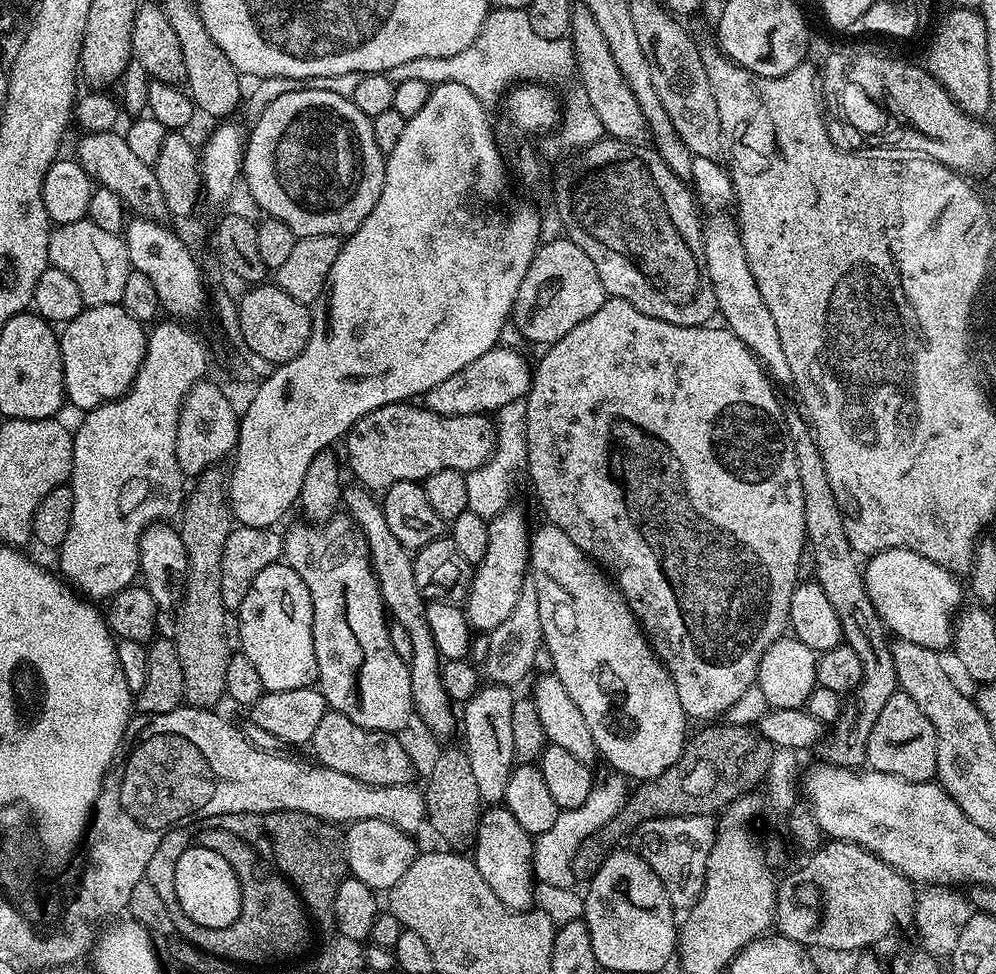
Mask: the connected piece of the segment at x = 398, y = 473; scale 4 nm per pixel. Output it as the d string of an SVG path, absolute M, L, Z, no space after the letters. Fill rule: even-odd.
M412 402L384 404L378 410L358 418L358 422L348 432L348 468L360 479L357 481L363 487L369 490L383 490L394 486L394 482L423 482L430 474L447 468L467 474L482 466L492 456L496 446L496 429L487 415L439 416L429 408L415 408L414 405Z

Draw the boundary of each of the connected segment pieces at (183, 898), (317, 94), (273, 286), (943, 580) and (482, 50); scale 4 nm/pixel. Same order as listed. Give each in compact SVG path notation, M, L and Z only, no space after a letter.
M207 847L186 848L178 858L175 873L175 893L182 910L198 926L221 928L230 926L240 913L240 883L226 858Z
M302 86L290 94L282 94L282 98L274 98L274 102L270 102L270 106L266 106L266 110L262 110L262 114L255 117L253 124L256 125L253 126L252 132L250 128L247 133L244 146L242 180L250 190L250 194L258 202L260 211L265 217L273 216L282 222L286 222L286 226L290 226L290 230L294 230L297 238L302 236L338 236L347 238L351 236L354 230L358 230L358 226L362 226L362 222L368 217L370 210L374 210L374 206L378 202L378 194L382 194L386 156L385 153L380 151L378 142L374 142L371 119L366 114L362 114L362 110L358 110L358 106L354 106L351 98L339 96L330 90L314 90L313 88Z
M261 282L247 290L244 297L239 297L237 310L242 343L275 366L298 358L312 333L313 309L298 298L290 298L275 282Z
M888 548L885 552L873 552L867 557L862 575L870 602L874 602L874 610L895 639L918 642L918 646L926 646L938 653L943 653L951 645L954 621L962 608L960 599L966 596L965 589L960 589L956 581L959 580L957 573L938 566L938 562L930 562L930 558L922 558L922 554L914 554L914 550L909 548Z
M493 7L489 11L488 18L478 38L462 50L462 54L454 54L450 58L414 58L410 62L402 62L402 66L394 66L387 72L387 76L396 84L410 78L418 78L430 85L445 84L446 82L458 82L458 86L466 86L478 102L486 106L499 105L502 97L517 82L552 82L555 76L564 76L571 73L574 68L571 39L551 40L541 38L530 23L530 14L522 8L498 8Z

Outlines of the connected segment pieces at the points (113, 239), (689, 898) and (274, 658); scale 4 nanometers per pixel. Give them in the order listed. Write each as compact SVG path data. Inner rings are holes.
M87 218L51 229L48 238L48 263L51 267L64 271L75 282L85 305L90 308L119 304L130 271L123 235L115 236L107 230L101 230Z
M715 815L706 816L663 816L650 822L642 822L630 837L631 847L658 874L673 909L693 908L702 894L706 878L706 862L716 841Z
M286 562L266 566L246 594L238 610L239 651L258 669L265 692L311 688L320 679L318 658L314 658L312 603L310 590Z

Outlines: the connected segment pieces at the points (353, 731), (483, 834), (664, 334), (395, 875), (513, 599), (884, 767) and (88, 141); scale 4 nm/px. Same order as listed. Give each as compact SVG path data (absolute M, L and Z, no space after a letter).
M325 711L322 722L314 730L314 738L310 741L310 749L315 763L321 768L338 770L338 774L350 774L350 778L358 778L358 782L378 786L394 786L406 784L413 779L414 771L410 758L402 748L399 735L391 732L375 732L358 726L358 722L350 722L346 714Z
M503 805L487 807L481 813L474 837L476 848L472 853L472 859L478 866L482 878L485 878L486 882L489 883L495 897L504 905L510 906L511 909L527 911L533 905L531 902L534 898L534 886L536 887L535 872L533 870L533 843L533 837L526 830L523 830L522 826L515 821L514 814Z
M622 298L605 299L602 306L598 306L598 310L594 310L594 314L590 314L590 318L586 318L586 322L578 322L578 326L574 326L574 330L570 330L570 334L562 334L562 338L558 338L558 342L547 345L543 349L544 357L540 361L535 361L532 368L532 388L529 390L526 397L526 446L528 447L528 462L526 465L526 473L532 479L532 488L536 491L536 500L540 503L540 508L545 512L547 523L556 524L566 534L566 538L570 538L570 542L574 542L574 546L578 546L583 550L591 560L596 561L597 565L614 581L617 588L626 598L626 602L630 606L630 610L636 616L641 628L644 629L644 635L647 636L649 644L652 645L652 651L656 653L656 657L664 663L664 668L670 674L670 678L674 682L674 686L678 690L678 702L682 702L682 710L685 716L704 720L700 722L708 722L713 718L723 717L723 714L730 706L734 706L734 702L738 702L738 697L746 690L754 687L756 682L756 671L762 662L762 654L766 654L766 650L770 650L770 646L774 641L780 639L789 631L790 625L788 622L788 611L790 610L790 598L794 594L800 572L800 559L805 559L806 556L806 506L802 506L802 486L798 482L798 462L794 458L794 446L792 439L788 437L784 426L784 412L780 404L776 401L776 394L773 383L767 372L764 371L759 360L753 356L750 349L731 332L727 326L719 326L720 328L712 328L713 326L674 326L670 322L662 322L658 318L650 318L650 314L642 314L638 310L634 310L634 306L630 306L630 302L626 302Z
M366 818L365 820L354 820L347 825L342 836L344 846L344 863L351 879L358 882L366 882L373 890L387 890L410 870L410 862L418 855L418 847L411 835L398 826L394 826L385 820L378 818Z
M509 506L504 511L488 520L490 542L486 542L486 554L480 564L475 565L472 574L472 585L468 588L466 597L466 615L469 624L477 633L489 634L496 626L508 618L518 601L525 577L529 575L528 542L530 527L528 520L515 506Z
M899 690L878 714L874 730L870 730L867 767L874 772L894 774L910 782L929 782L936 774L936 735L930 718L922 714L918 702Z
M89 131L88 136L84 136L76 144L75 159L87 170L88 175L99 187L106 190L114 190L118 198L124 201L125 209L132 208L137 217L144 220L159 220L161 222L169 219L166 198L162 195L162 190L158 186L158 178L153 165L139 160L130 151L127 139L123 135L119 136L119 131L94 132Z

